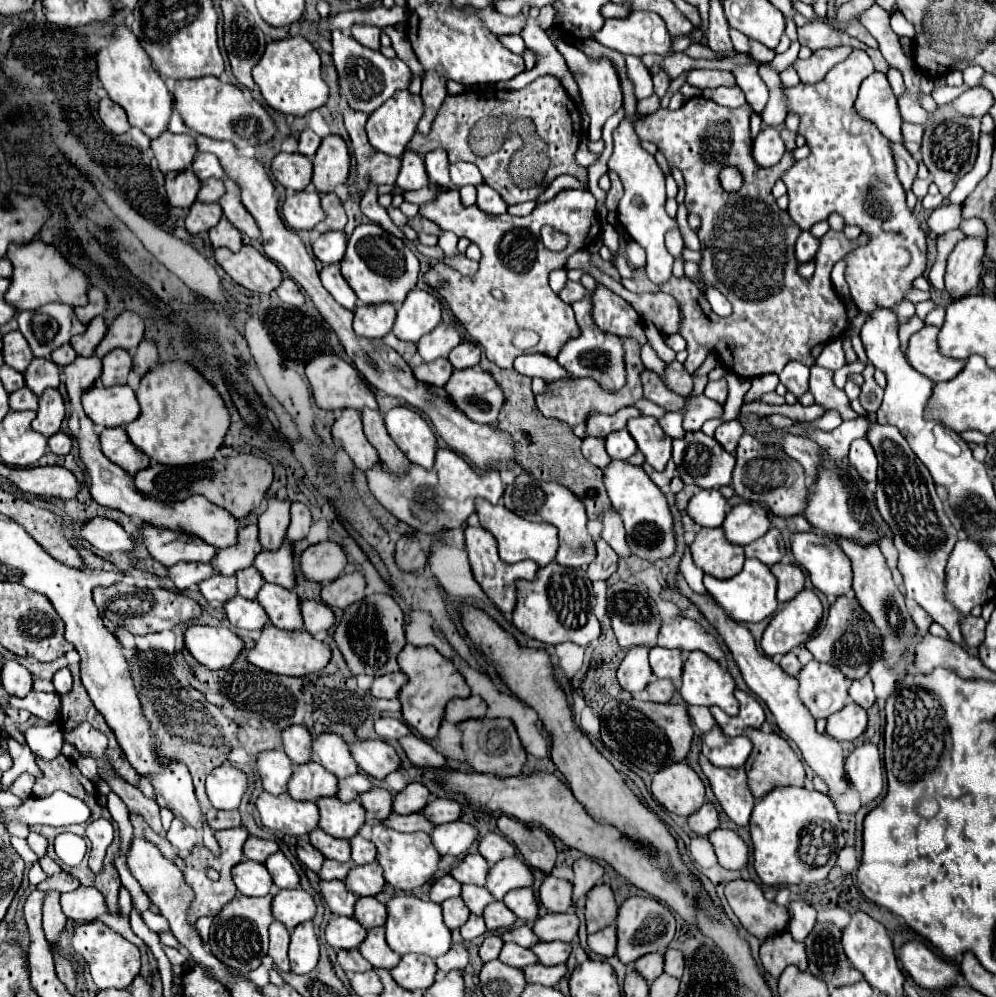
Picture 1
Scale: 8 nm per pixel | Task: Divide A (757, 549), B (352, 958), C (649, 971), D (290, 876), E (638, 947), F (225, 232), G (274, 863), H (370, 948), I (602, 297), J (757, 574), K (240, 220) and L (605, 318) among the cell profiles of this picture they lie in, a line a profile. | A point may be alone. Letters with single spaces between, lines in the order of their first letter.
A
B
C
D G
E
F
H
I L
J
K

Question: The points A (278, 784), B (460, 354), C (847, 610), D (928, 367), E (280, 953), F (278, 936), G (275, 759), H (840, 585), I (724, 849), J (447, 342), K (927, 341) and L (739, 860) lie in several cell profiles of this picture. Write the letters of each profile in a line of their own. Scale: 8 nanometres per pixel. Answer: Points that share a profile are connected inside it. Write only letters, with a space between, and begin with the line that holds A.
A G
B
C
D K
E F
H
I L
J

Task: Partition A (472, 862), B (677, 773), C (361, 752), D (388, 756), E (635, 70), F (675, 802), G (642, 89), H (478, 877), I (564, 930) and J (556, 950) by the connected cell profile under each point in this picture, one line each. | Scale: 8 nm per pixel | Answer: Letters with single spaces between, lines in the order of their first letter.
A H
B F
C D
E G
I
J

